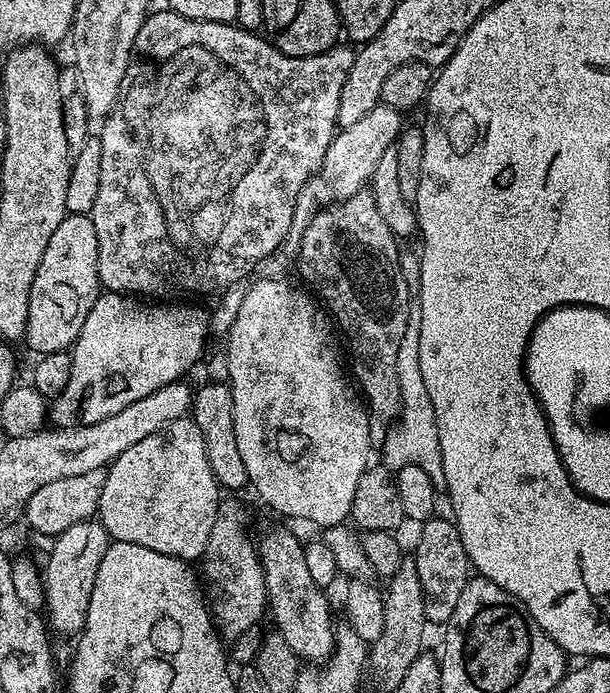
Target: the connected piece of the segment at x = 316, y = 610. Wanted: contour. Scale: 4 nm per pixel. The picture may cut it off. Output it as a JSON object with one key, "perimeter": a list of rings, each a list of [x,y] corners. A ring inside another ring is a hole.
{"perimeter":[[[272,528],[261,540],[258,540],[258,555],[260,565],[264,571],[264,581],[266,582],[266,594],[268,595],[267,611],[270,613],[270,620],[274,623],[275,631],[286,638],[286,643],[290,645],[290,650],[294,650],[296,655],[304,662],[323,662],[332,654],[332,649],[336,647],[336,633],[334,623],[332,624],[332,608],[328,605],[325,589],[320,588],[314,582],[309,568],[306,567],[304,557],[304,544],[288,528]]]}

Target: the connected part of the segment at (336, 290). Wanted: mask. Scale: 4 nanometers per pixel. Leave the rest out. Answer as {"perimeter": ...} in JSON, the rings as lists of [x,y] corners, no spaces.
{"perimeter":[[[363,190],[346,198],[340,204],[333,204],[327,210],[317,212],[315,218],[306,226],[304,233],[300,235],[298,245],[300,276],[305,280],[303,283],[319,297],[323,307],[333,317],[337,316],[337,320],[334,320],[335,327],[337,329],[340,327],[344,331],[344,336],[348,339],[348,348],[352,351],[351,379],[362,393],[369,413],[380,420],[392,420],[395,416],[397,419],[402,412],[396,363],[402,338],[408,332],[410,289],[402,278],[400,269],[402,252],[401,249],[396,249],[396,244],[398,244],[397,236],[392,233],[390,226],[386,226],[382,214],[378,214],[378,202],[374,202],[371,191]]]}

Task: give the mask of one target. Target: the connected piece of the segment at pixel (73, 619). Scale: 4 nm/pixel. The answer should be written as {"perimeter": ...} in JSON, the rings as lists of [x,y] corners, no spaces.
{"perimeter":[[[99,519],[83,520],[70,530],[52,541],[52,551],[47,553],[48,565],[43,565],[44,601],[46,603],[46,620],[51,631],[73,632],[79,634],[84,630],[86,614],[90,610],[90,594],[94,590],[94,578],[98,578],[98,562],[106,554],[110,537]]]}

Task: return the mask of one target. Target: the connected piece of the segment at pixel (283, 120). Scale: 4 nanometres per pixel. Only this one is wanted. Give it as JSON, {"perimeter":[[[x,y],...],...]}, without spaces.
{"perimeter":[[[171,10],[163,11],[153,11],[151,14],[145,16],[142,22],[142,30],[138,30],[138,38],[132,47],[132,61],[128,63],[128,75],[122,89],[122,94],[116,99],[115,106],[112,107],[112,111],[108,113],[106,119],[103,121],[103,124],[105,123],[104,129],[98,133],[98,139],[102,146],[102,182],[98,185],[98,198],[94,201],[94,210],[90,213],[94,222],[94,234],[98,234],[98,274],[100,275],[101,285],[107,291],[139,294],[144,298],[192,298],[188,296],[208,296],[211,292],[220,294],[233,286],[239,285],[241,283],[240,279],[247,272],[254,271],[275,248],[277,251],[287,239],[298,194],[306,181],[320,168],[322,158],[326,154],[326,150],[330,146],[333,136],[338,131],[338,125],[336,123],[338,102],[342,98],[342,86],[350,74],[350,66],[354,62],[356,52],[351,47],[348,47],[348,49],[343,48],[343,46],[337,46],[331,48],[328,52],[323,52],[320,56],[287,56],[280,52],[275,43],[268,41],[267,44],[262,37],[256,36],[260,34],[246,28],[241,28],[235,23],[198,22],[190,18],[182,18],[182,14]]]}

